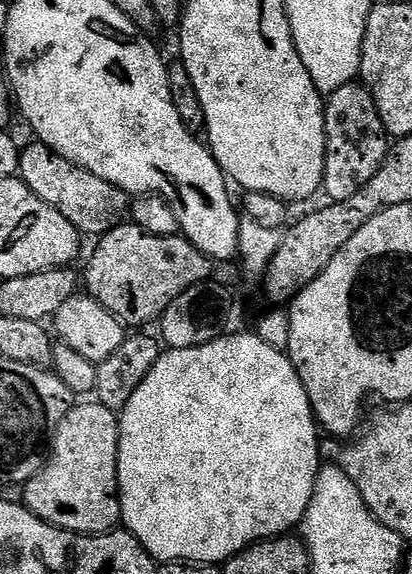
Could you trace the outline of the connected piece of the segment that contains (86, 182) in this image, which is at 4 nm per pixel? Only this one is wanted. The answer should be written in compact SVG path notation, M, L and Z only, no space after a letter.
M31 140L27 147L24 145L20 149L18 177L42 202L61 212L61 216L84 235L102 235L129 210L129 198L124 191L109 184L109 180L101 180L101 176L93 176L93 172L57 156L38 140Z

